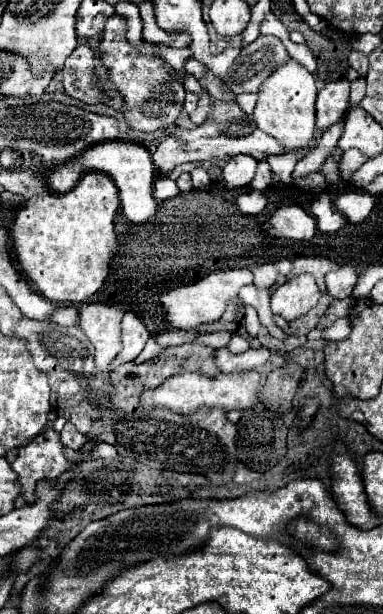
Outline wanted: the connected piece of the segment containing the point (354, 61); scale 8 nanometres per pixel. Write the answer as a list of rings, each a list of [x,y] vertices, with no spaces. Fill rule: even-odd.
[[[351,51],[349,53],[349,65],[359,73],[359,75],[365,75],[367,73],[367,57],[359,51]]]

